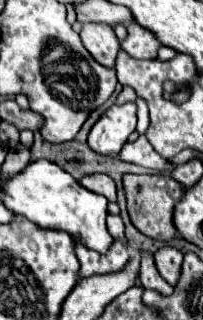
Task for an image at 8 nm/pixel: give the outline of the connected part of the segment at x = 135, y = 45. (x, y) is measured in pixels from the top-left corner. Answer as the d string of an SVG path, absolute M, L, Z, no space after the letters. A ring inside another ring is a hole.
M133 22L127 28L123 24L119 24L113 30L115 30L117 38L121 40L121 48L129 56L133 56L133 58L157 58L157 50L161 48L161 42L147 28ZM127 30L129 30L129 36L127 36Z

